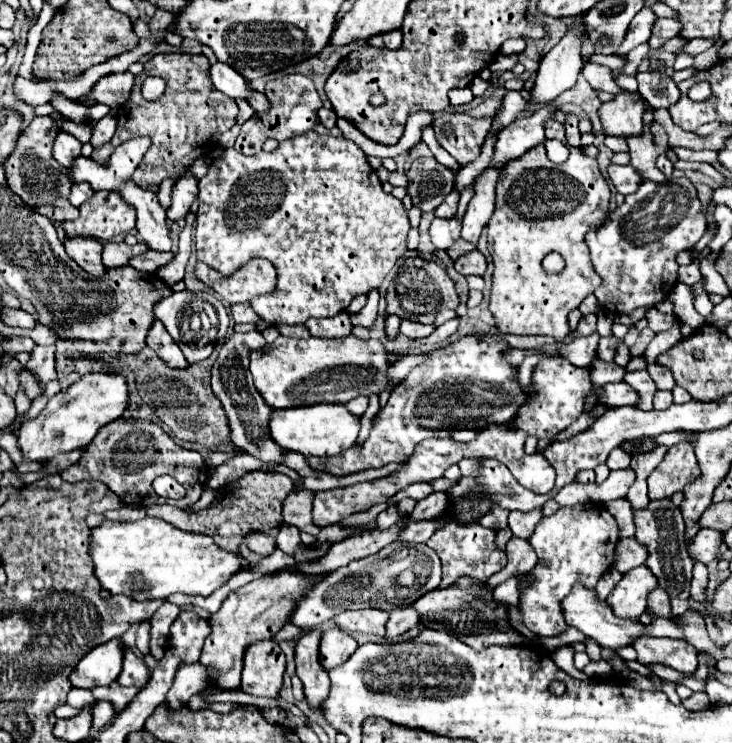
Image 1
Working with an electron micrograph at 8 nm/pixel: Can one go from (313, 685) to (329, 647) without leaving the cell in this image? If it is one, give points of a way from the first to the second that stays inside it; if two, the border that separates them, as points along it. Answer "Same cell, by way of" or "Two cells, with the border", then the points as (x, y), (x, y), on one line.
Two cells, with the border (323, 633), (319, 646), (319, 660), (322, 664), (322, 667), (324, 668), (324, 671), (329, 672)

